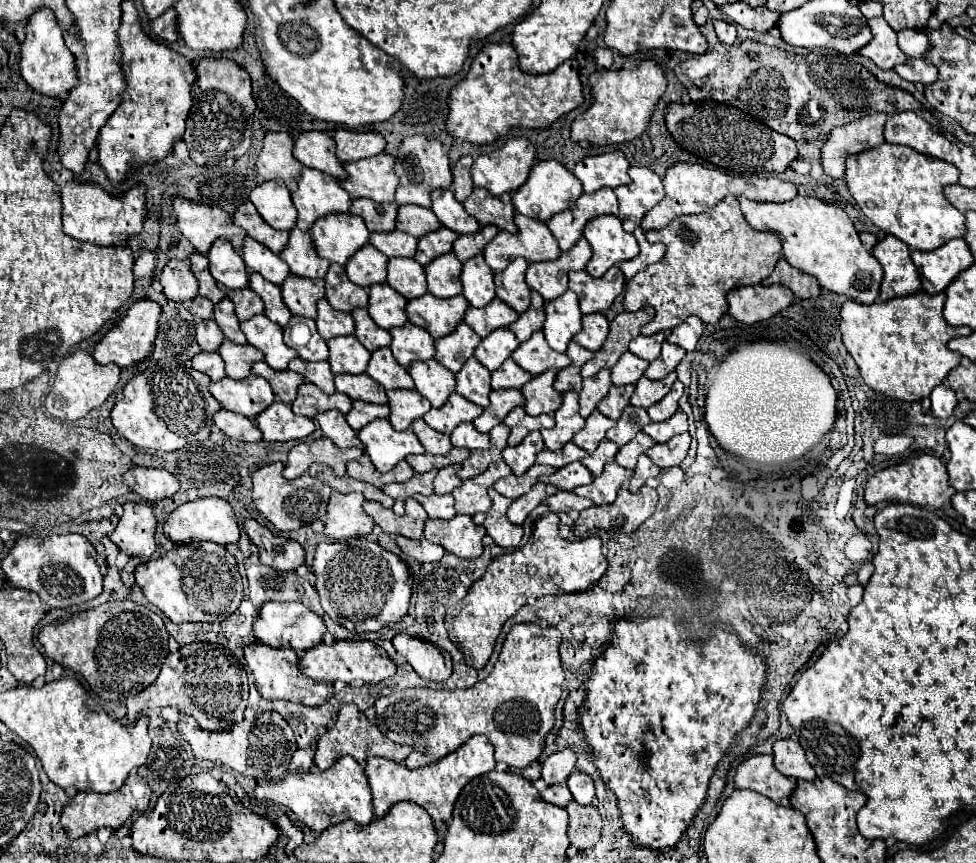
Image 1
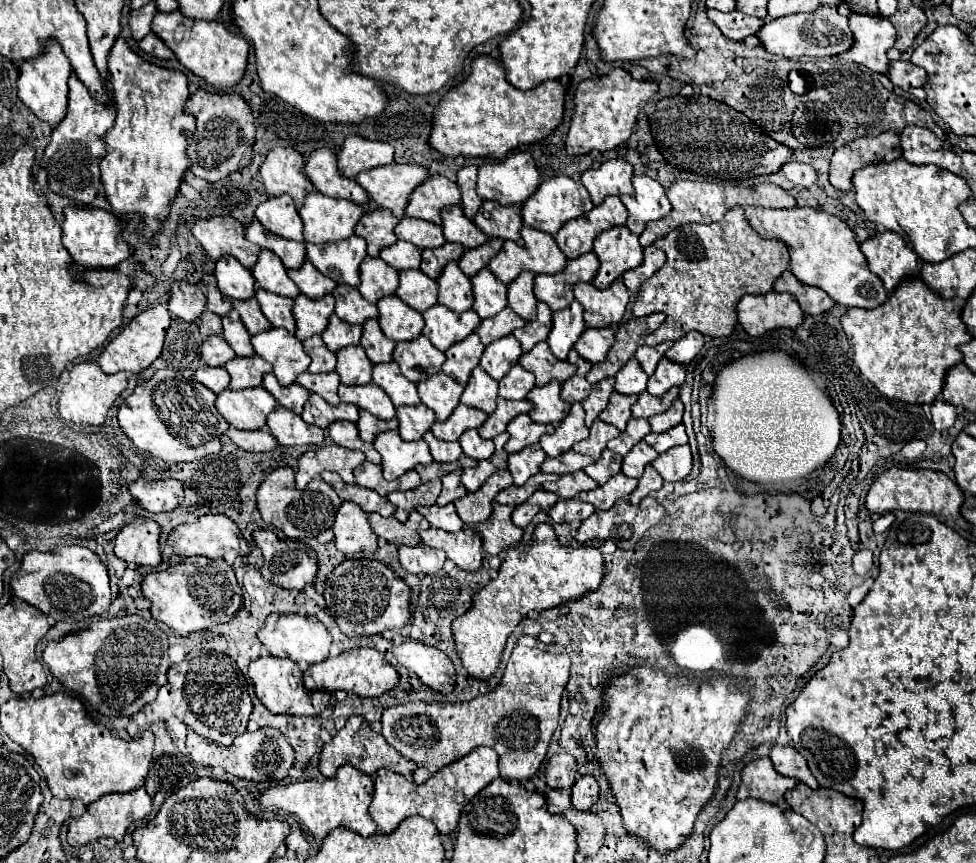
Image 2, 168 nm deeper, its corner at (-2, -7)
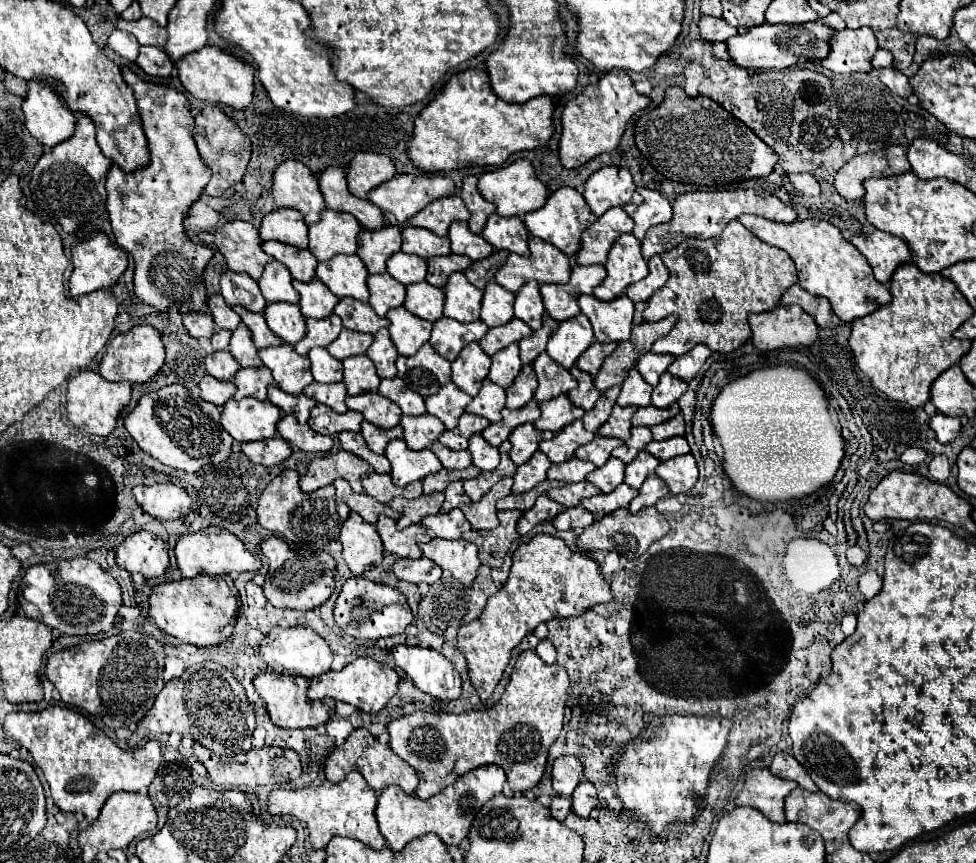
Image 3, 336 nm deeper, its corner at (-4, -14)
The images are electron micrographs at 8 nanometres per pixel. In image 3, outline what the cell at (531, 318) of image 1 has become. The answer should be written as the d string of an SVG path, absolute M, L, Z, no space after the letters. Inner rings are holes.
M545 313L545 315L543 315L543 327L537 329L537 331L533 331L529 337L523 337L523 339L519 341L521 363L523 363L523 365L533 363L533 359L535 359L539 353L545 351L545 345L547 345L547 341L549 341L549 337L553 335L555 327L557 327L557 321L551 319L551 317Z

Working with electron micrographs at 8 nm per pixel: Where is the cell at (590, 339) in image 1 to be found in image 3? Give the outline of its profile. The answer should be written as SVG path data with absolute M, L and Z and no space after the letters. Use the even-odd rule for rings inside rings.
M591 343L587 351L577 359L577 367L589 375L597 375L607 355L611 355L615 349L615 343Z

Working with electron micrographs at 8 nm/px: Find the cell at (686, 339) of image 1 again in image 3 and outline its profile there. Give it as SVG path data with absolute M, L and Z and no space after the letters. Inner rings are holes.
M699 343L699 345L695 345L691 351L687 351L685 355L677 357L667 371L669 371L671 375L675 375L675 377L681 377L683 381L691 381L709 355L711 355L709 347L703 347L703 345Z

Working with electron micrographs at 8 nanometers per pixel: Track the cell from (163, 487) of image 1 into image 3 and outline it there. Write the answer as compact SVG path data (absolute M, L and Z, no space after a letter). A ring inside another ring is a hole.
M173 483L159 485L137 485L133 489L137 503L155 519L179 519L185 517L191 509L191 499L185 489Z

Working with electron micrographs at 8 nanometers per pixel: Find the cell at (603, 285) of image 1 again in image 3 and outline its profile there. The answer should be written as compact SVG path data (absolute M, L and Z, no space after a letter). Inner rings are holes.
M581 295L579 307L581 313L589 317L599 343L625 341L631 335L633 301L627 295L619 295L619 299L613 301L599 301L593 295Z

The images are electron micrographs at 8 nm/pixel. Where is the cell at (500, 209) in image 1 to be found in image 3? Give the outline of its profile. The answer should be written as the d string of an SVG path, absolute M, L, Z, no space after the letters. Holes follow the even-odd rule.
M497 213L489 215L481 237L495 249L505 249L519 255L529 255L527 237L529 231L519 217L501 217Z

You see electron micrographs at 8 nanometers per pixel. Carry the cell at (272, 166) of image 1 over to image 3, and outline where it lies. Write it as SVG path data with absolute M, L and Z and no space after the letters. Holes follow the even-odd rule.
M287 159L287 163L275 169L271 193L277 207L293 207L301 211L307 225L319 221L319 213L325 209L317 179L303 163L293 159Z

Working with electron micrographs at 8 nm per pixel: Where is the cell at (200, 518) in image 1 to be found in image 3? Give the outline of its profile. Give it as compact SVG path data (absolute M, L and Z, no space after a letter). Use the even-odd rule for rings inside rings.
M205 527L197 533L181 535L175 545L177 565L183 577L195 577L199 573L205 575L233 575L233 573L245 573L245 571L257 571L261 567L259 557L251 555L245 545L225 527Z

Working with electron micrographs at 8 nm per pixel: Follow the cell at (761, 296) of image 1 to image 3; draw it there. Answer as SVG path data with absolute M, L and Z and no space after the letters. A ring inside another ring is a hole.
M797 305L751 313L749 327L753 331L751 343L761 351L811 345L817 337L817 323Z

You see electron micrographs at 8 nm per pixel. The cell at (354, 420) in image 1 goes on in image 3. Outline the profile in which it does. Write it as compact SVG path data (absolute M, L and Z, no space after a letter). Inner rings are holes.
M363 421L363 423L361 423L361 435L363 435L363 439L367 441L367 447L369 447L373 453L383 455L385 445L387 445L391 439L403 437L403 427L397 425L397 427L393 427L393 429L381 429L381 427L375 427L375 425L369 423L369 421Z

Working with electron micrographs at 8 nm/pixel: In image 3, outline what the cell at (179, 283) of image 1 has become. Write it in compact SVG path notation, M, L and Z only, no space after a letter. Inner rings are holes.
M195 311L195 315L183 315L183 327L191 337L211 337L215 333L213 317L207 311Z

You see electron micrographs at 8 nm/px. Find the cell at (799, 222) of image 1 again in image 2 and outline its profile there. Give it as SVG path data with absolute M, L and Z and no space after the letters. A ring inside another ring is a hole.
M743 206L743 210L747 222L759 236L787 244L791 254L791 272L803 284L823 288L837 304L847 308L877 308L887 300L881 278L867 268L867 260L859 250L853 230L841 218L815 208L771 210L761 206Z

